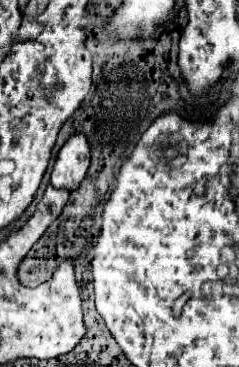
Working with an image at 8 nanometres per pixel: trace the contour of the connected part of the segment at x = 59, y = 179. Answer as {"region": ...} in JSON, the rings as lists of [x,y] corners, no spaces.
{"region":[[[74,132],[64,146],[60,148],[54,170],[52,170],[52,186],[68,188],[70,192],[80,186],[90,166],[90,146],[82,132]]]}

